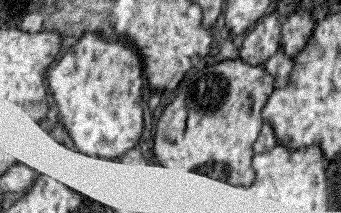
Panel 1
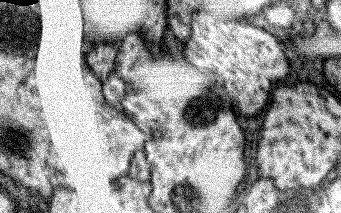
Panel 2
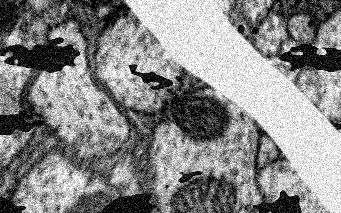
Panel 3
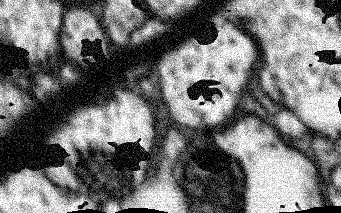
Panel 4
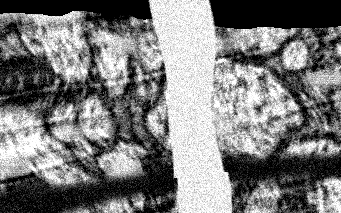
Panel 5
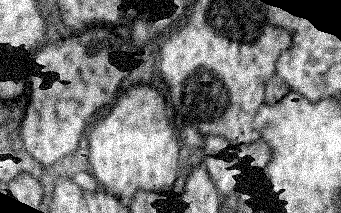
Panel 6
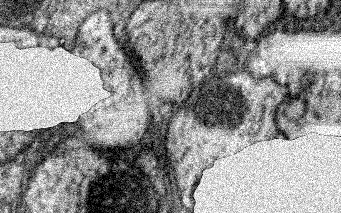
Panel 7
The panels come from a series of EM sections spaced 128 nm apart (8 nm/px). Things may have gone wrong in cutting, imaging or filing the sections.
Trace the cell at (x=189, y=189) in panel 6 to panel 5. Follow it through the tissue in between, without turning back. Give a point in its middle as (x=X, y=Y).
(x=110, y=55)

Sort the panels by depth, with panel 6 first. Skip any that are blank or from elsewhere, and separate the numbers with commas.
6, 3, 7, 4, 1, 2, 5

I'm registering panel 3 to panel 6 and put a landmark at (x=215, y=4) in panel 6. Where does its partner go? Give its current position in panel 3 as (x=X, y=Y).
(x=181, y=212)

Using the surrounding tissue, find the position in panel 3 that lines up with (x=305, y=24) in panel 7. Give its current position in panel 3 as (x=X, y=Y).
(x=299, y=5)

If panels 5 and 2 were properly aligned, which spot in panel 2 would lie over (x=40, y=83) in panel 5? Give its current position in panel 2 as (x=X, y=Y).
(x=32, y=33)

